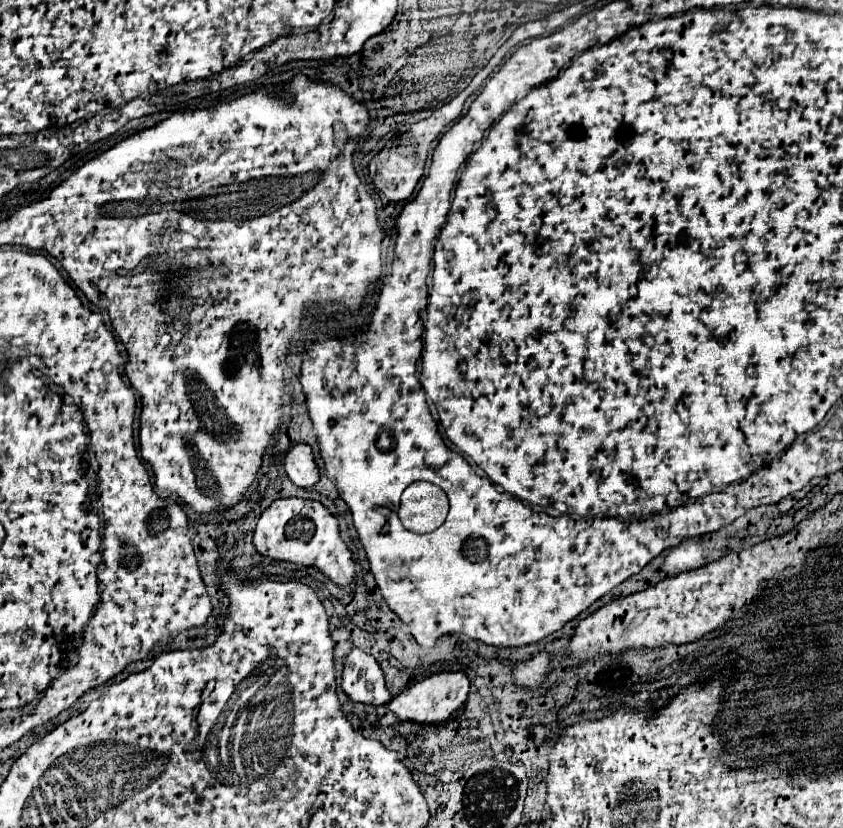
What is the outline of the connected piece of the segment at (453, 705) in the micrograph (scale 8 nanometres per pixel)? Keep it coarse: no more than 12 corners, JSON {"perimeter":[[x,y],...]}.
{"perimeter":[[463,671],[435,673],[393,697],[401,721],[441,725],[465,707]]}

